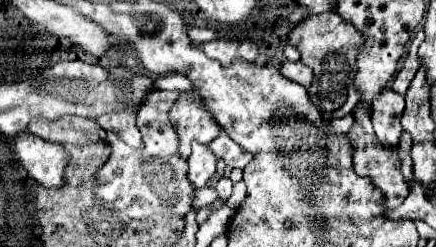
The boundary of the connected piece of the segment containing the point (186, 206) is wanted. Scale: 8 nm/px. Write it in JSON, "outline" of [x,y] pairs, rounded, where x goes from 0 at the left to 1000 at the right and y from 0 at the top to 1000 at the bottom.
{"outline":[[[356,360],[342,385],[342,409],[328,417],[314,449],[314,514],[333,579],[333,603],[319,619],[319,636],[296,636],[282,619],[282,571],[259,538],[245,547],[245,579],[259,595],[259,628],[222,709],[218,789],[300,887],[337,887],[351,862],[401,862],[424,879],[443,846],[447,765],[429,733],[429,652],[411,636],[411,563],[383,490],[383,457],[406,385],[411,368]]]}

